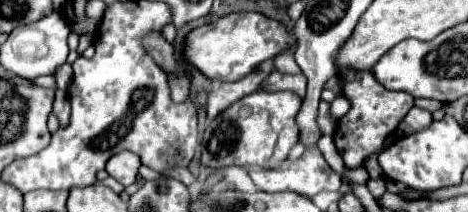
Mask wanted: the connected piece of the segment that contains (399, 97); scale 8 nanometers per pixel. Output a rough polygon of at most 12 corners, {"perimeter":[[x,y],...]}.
{"perimeter":[[341,71],[351,109],[333,141],[355,169],[413,107],[371,71]]}

